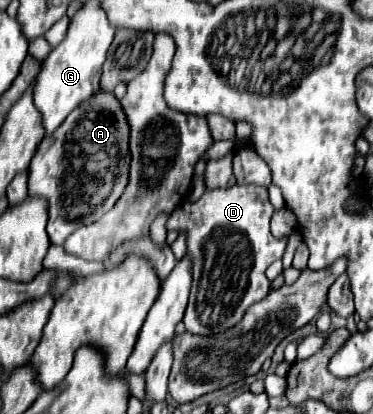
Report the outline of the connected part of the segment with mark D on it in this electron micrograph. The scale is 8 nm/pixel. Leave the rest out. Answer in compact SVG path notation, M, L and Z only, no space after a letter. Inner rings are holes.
M233 185L225 189L205 191L205 195L195 203L181 203L167 223L167 229L185 231L187 233L187 253L193 257L193 285L189 295L189 305L183 317L185 331L191 335L217 335L231 327L235 327L247 307L265 299L269 293L269 283L265 277L265 269L283 257L285 241L275 239L269 231L269 221L273 215L273 207L267 197L267 187L259 185Z

